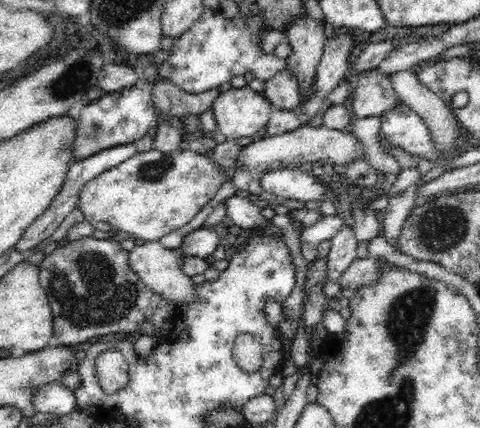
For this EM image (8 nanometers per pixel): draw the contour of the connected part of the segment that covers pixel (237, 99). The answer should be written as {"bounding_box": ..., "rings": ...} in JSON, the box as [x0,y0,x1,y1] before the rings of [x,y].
{"bounding_box":[211,86,274,139],"rings":[[[248,86],[243,88],[232,87],[226,92],[221,92],[214,99],[211,109],[216,119],[217,132],[224,135],[226,139],[256,135],[261,128],[267,127],[274,110],[271,102],[264,97],[264,94],[257,93]]]}

